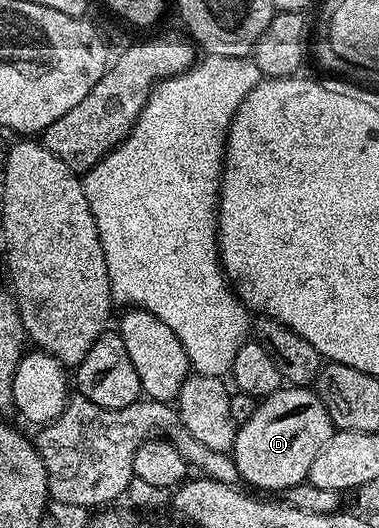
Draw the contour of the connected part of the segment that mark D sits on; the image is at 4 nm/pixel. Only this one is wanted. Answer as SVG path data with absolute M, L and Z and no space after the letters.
M283 385L259 401L252 420L239 425L232 457L239 479L246 481L247 487L285 492L309 479L312 460L320 456L320 448L336 432L321 393L312 391L305 386Z

